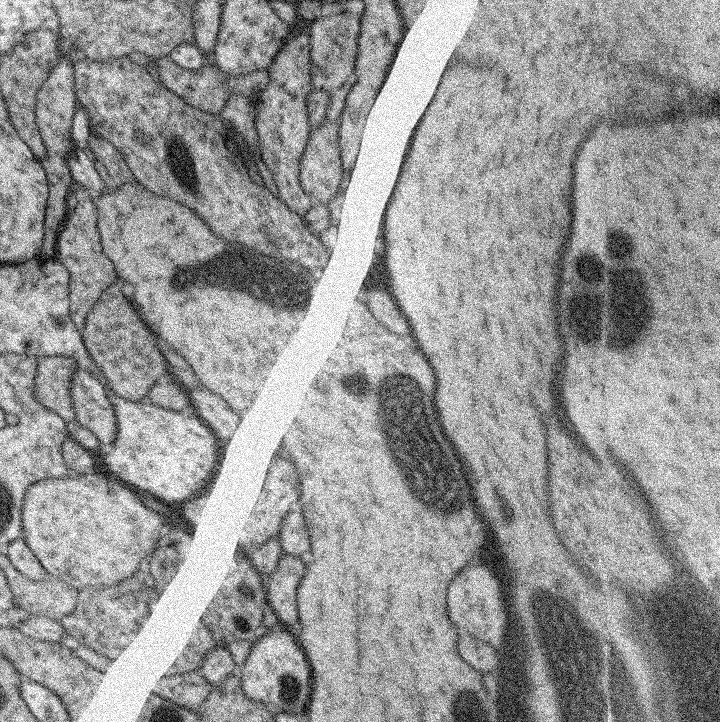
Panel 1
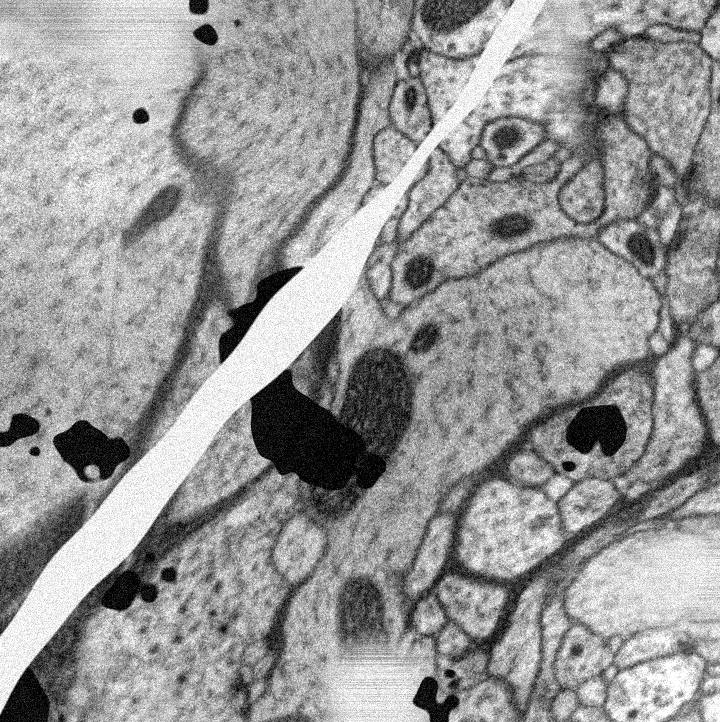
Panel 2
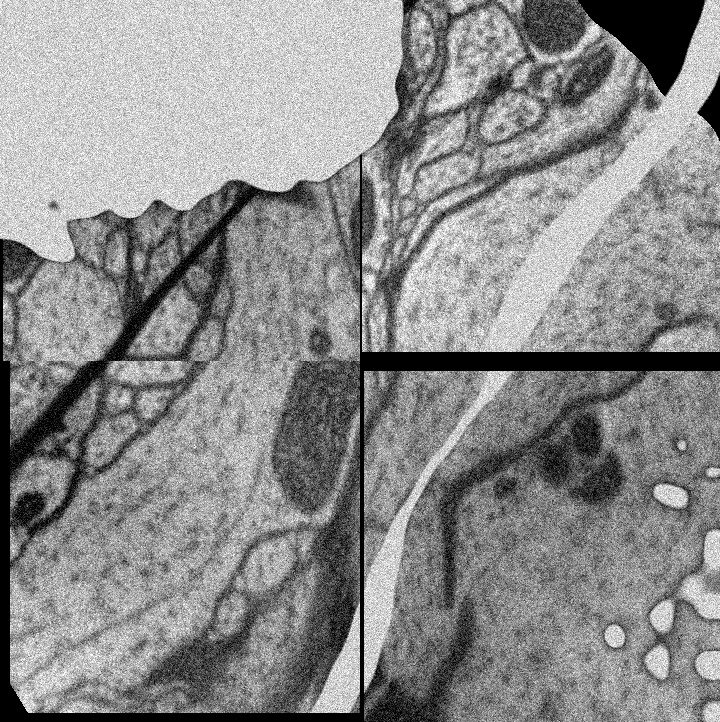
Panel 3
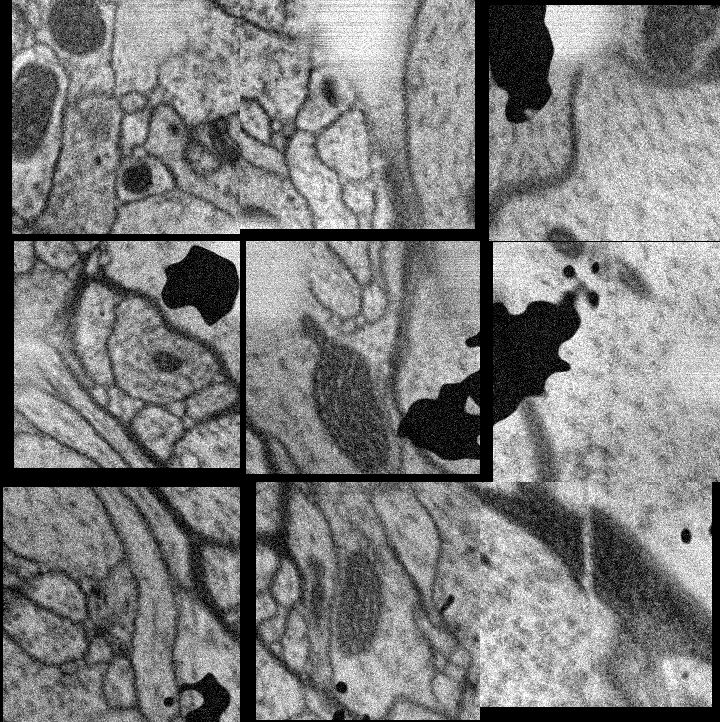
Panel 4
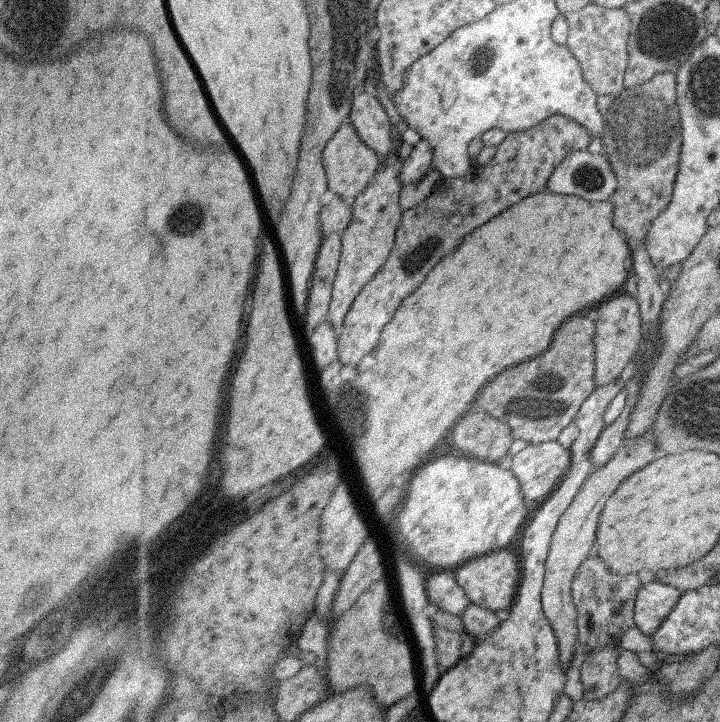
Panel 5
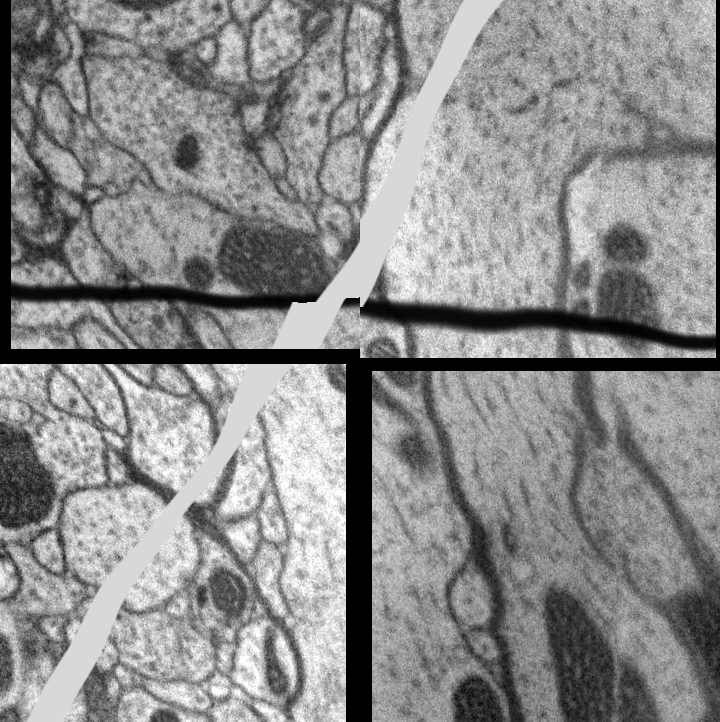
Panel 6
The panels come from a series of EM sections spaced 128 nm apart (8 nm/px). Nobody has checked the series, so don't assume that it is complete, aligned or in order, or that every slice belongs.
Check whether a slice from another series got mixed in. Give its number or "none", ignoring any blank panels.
none

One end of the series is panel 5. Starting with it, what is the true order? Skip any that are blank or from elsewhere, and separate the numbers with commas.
5, 4, 2, 3, 1, 6

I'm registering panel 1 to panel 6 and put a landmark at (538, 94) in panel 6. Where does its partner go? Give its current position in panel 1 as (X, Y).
(547, 85)

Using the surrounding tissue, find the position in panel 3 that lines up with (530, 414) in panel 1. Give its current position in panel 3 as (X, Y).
(429, 506)

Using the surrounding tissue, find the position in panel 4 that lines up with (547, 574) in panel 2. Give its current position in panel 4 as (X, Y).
(166, 518)

